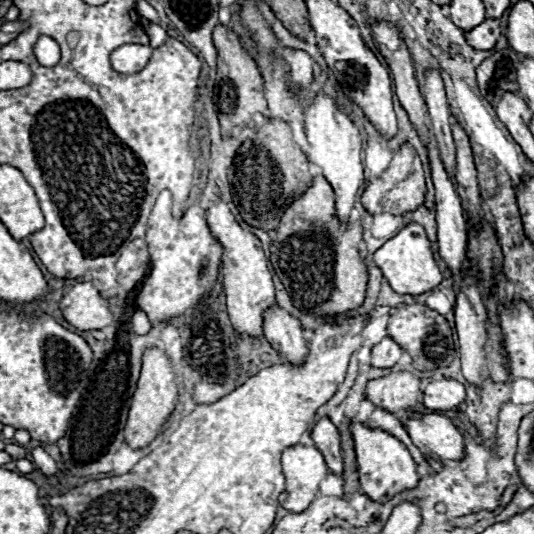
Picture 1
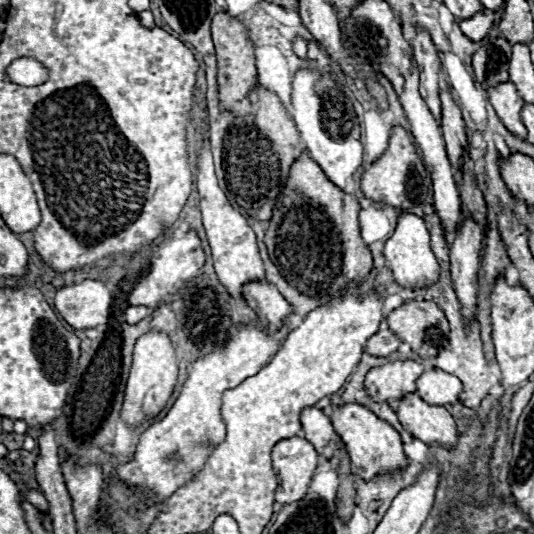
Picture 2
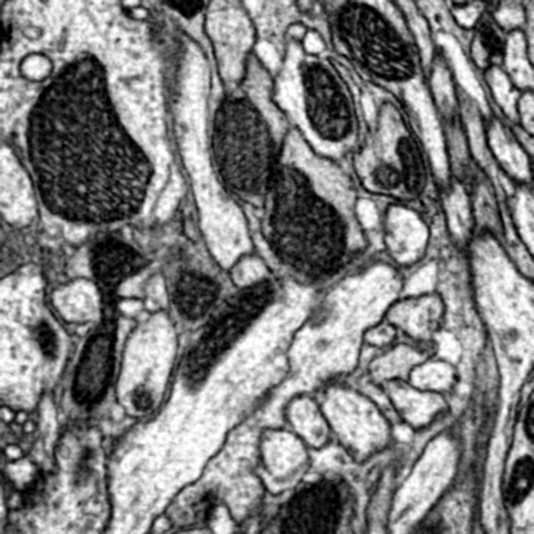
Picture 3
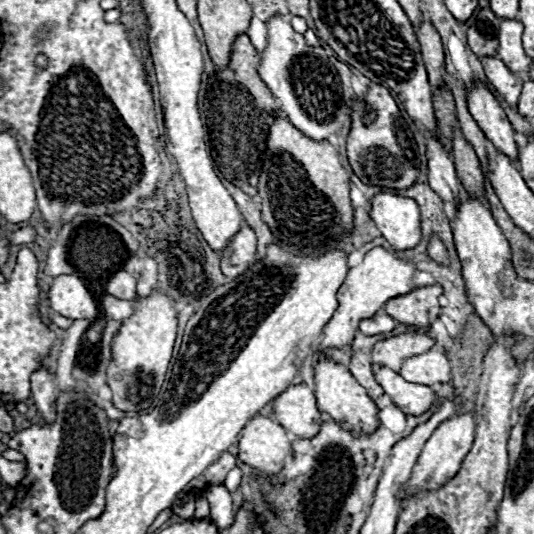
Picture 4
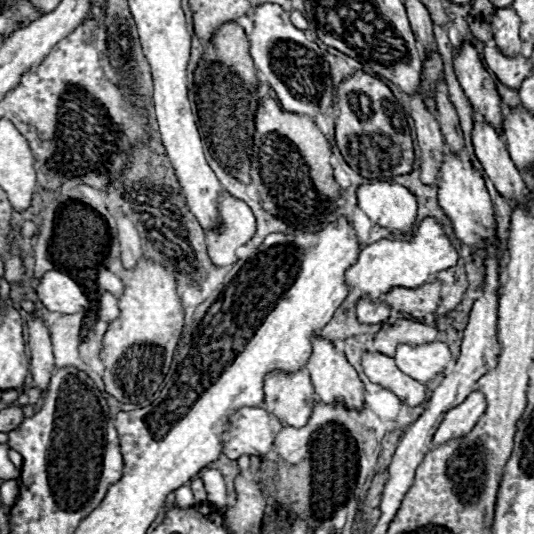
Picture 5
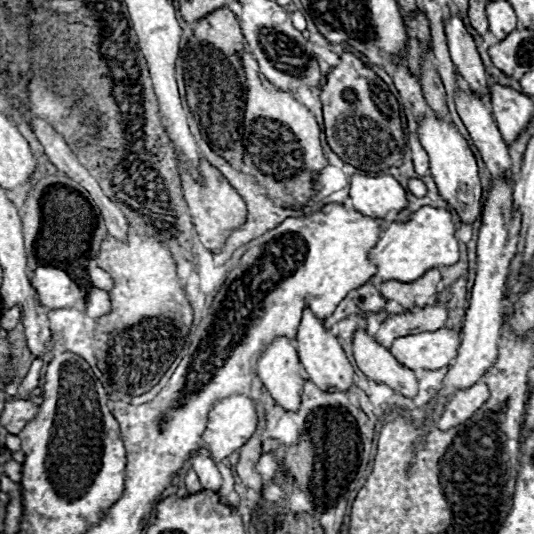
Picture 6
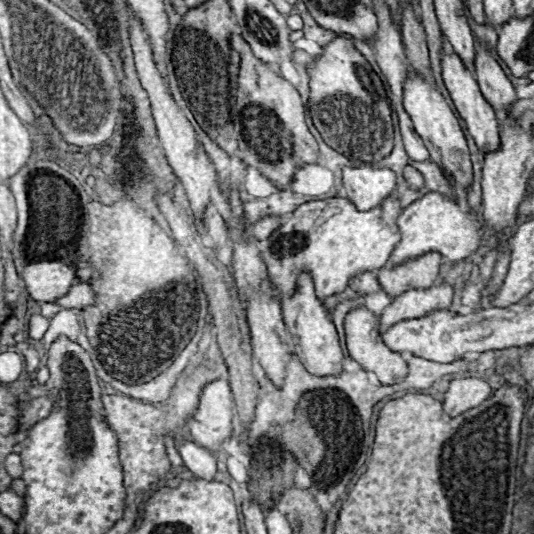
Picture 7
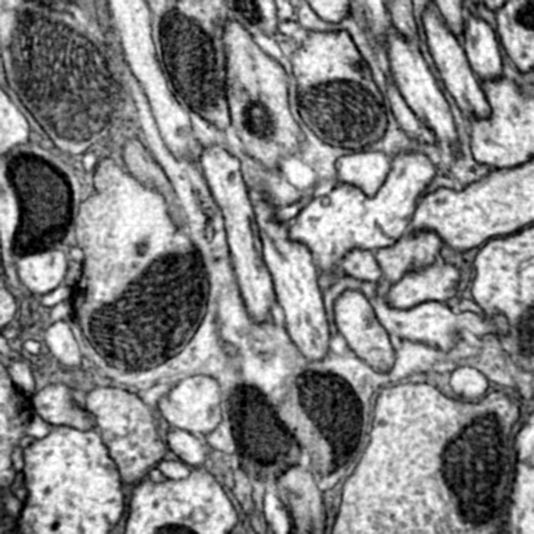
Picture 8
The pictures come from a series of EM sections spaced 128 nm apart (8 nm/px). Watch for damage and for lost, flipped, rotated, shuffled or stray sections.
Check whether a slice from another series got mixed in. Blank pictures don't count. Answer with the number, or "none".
none

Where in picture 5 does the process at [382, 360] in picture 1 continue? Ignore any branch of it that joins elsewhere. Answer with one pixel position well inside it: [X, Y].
[369, 314]

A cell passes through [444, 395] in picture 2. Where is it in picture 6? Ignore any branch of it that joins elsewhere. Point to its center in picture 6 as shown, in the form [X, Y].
[431, 352]

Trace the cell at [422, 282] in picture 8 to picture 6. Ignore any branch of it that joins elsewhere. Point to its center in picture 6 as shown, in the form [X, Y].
[432, 318]

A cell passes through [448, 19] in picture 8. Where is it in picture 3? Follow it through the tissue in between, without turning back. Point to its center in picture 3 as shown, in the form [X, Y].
[515, 162]

